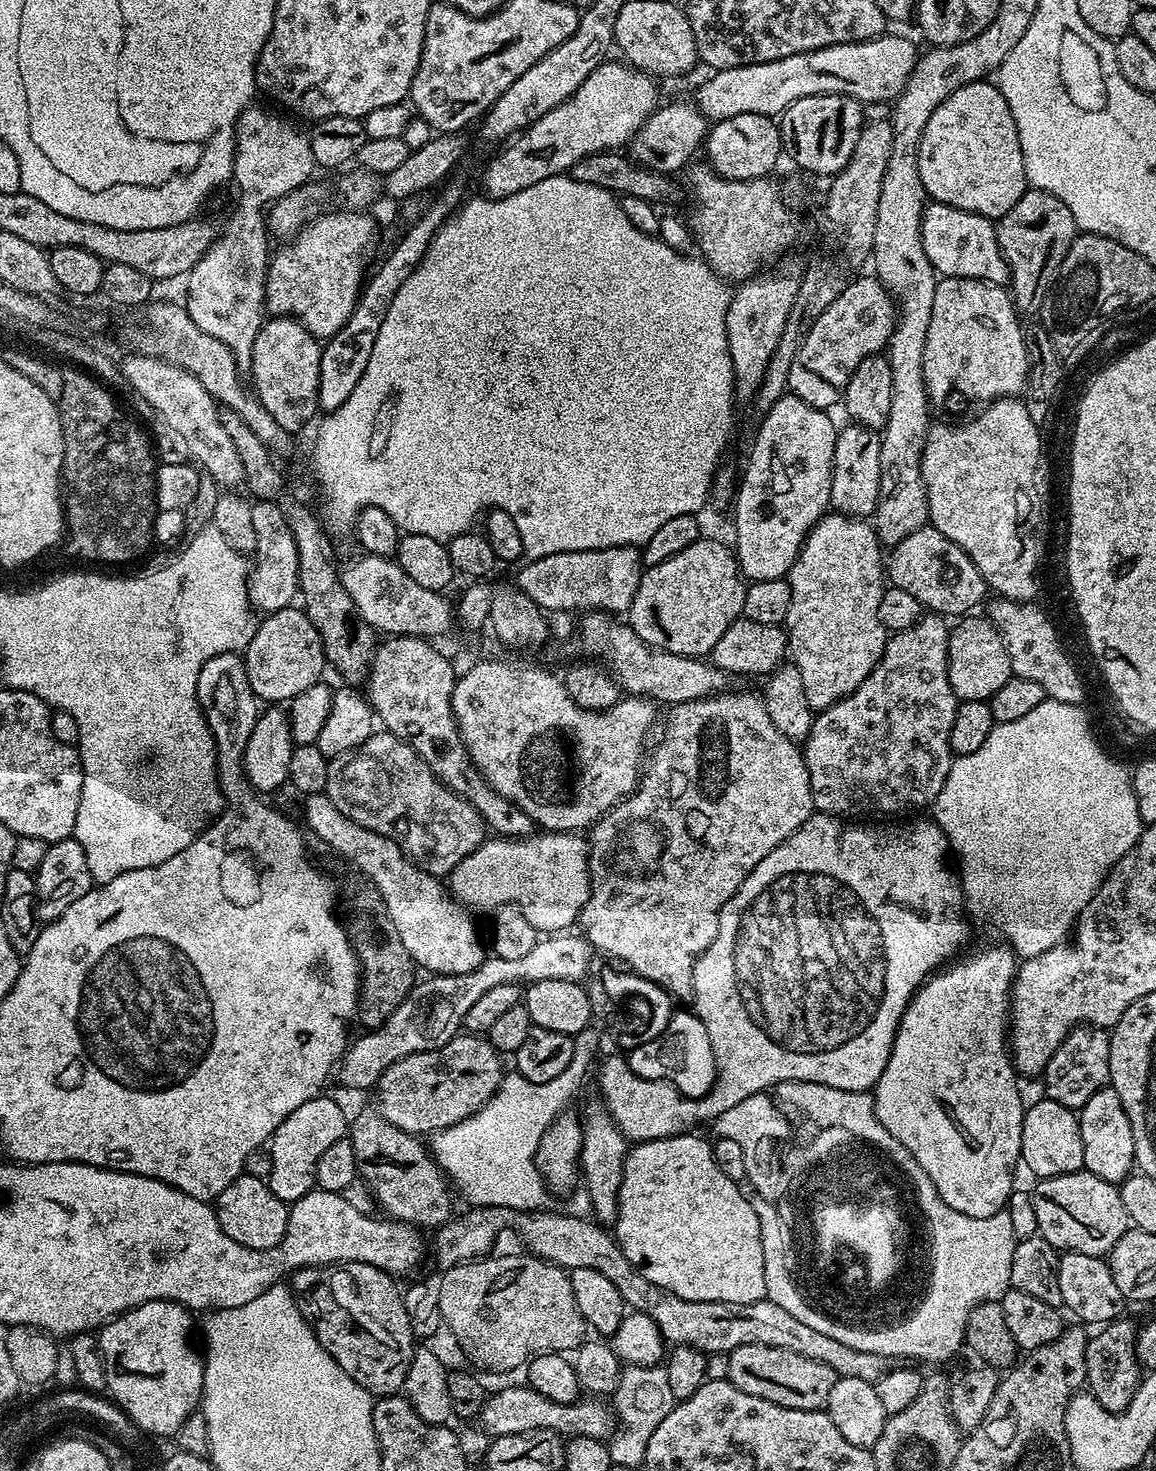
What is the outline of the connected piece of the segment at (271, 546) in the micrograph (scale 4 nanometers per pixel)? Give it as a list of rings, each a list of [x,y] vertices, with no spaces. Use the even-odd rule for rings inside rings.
[[[270,500],[253,503],[254,535],[258,538],[248,573],[248,600],[253,609],[267,614],[289,607],[297,599],[300,587],[298,550],[294,534],[284,517],[283,507]],[[293,599],[293,600],[292,600]],[[261,608],[261,609],[260,609]]]

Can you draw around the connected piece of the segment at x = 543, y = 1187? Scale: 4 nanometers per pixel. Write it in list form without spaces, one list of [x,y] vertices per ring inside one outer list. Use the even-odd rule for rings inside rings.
[[[589,1026],[579,1032],[574,1038],[574,1058],[570,1058],[570,1066],[566,1066],[558,1078],[553,1078],[550,1082],[530,1082],[523,1080],[519,1074],[505,1075],[495,1094],[477,1112],[470,1114],[470,1118],[462,1118],[462,1122],[454,1122],[454,1126],[433,1132],[430,1136],[430,1155],[455,1187],[457,1184],[464,1192],[484,1192],[483,1203],[489,1208],[539,1212],[549,1207],[550,1189],[536,1167],[536,1151],[542,1142],[542,1134],[546,1134],[557,1116],[567,1109],[564,1107],[571,1102],[572,1095],[579,1090],[580,1083],[588,1072],[588,1063],[597,1059],[599,1031],[601,1032],[599,1027]]]

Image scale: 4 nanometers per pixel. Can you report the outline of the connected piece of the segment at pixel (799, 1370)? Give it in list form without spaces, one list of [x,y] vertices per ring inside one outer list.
[[[738,1346],[728,1353],[728,1381],[742,1394],[754,1394],[754,1398],[766,1398],[783,1408],[819,1412],[827,1405],[830,1390],[834,1390],[837,1374],[822,1362],[813,1362],[794,1354],[794,1350],[782,1350],[778,1346]]]

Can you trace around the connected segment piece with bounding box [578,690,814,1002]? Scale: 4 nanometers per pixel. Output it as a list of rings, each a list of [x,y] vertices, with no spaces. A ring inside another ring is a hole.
[[[725,690],[714,696],[698,698],[694,702],[671,705],[667,709],[668,721],[664,724],[664,740],[657,742],[653,752],[651,749],[650,755],[643,765],[636,791],[628,799],[620,801],[611,812],[606,812],[600,817],[604,824],[596,821],[600,828],[593,824],[590,829],[588,868],[590,871],[596,868],[596,885],[601,889],[612,888],[612,884],[604,884],[604,875],[600,871],[600,868],[608,868],[605,876],[616,876],[616,892],[620,892],[620,896],[612,896],[612,892],[608,891],[608,901],[612,901],[612,904],[608,904],[608,908],[612,908],[612,912],[608,912],[608,908],[600,908],[600,904],[596,904],[596,900],[588,900],[592,904],[592,908],[586,908],[588,912],[582,909],[578,921],[579,927],[584,927],[582,929],[583,935],[597,953],[605,952],[606,955],[621,960],[626,967],[633,968],[637,972],[633,973],[641,981],[647,982],[649,980],[647,982],[649,985],[667,992],[669,997],[676,999],[677,996],[684,1002],[692,999],[692,979],[694,978],[696,960],[707,950],[710,942],[714,942],[714,938],[718,934],[716,918],[719,916],[722,906],[726,906],[726,902],[730,902],[730,898],[734,898],[734,894],[748,877],[748,872],[754,870],[754,866],[758,866],[758,862],[762,862],[762,858],[766,858],[766,854],[770,854],[770,850],[774,850],[782,842],[789,840],[814,815],[812,795],[810,794],[810,774],[808,767],[804,765],[804,754],[798,747],[797,741],[791,740],[779,732],[778,727],[774,726],[770,720],[763,699],[757,693],[755,696],[752,692],[732,691]],[[596,916],[608,916],[608,924],[596,924]]]

